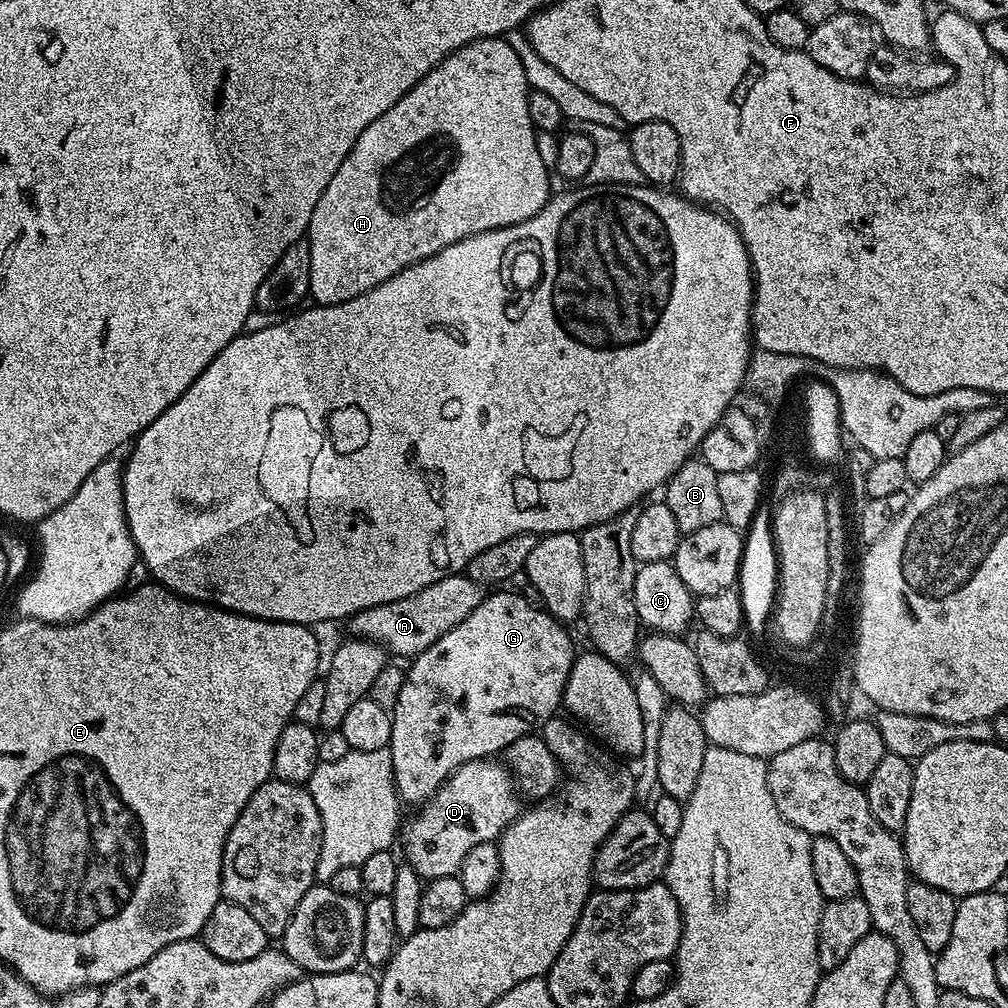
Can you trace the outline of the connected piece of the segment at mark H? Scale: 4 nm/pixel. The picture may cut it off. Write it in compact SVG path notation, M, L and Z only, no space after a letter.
M487 36L451 52L438 67L430 70L430 74L426 74L426 78L422 78L422 82L418 82L409 92L402 94L402 98L398 98L398 102L394 102L394 106L390 106L390 110L386 110L382 118L374 118L374 122L370 122L370 126L366 126L362 134L358 134L358 142L354 142L342 166L338 166L334 178L330 178L330 186L326 186L322 198L318 198L318 206L314 206L314 214L310 214L306 239L310 246L308 291L311 299L316 299L313 301L317 305L322 305L358 298L358 294L366 294L366 290L386 282L386 278L394 278L394 274L406 270L406 266L422 262L438 254L438 250L462 238L482 234L486 230L514 226L518 222L526 222L534 218L538 210L542 210L542 206L546 206L546 202L550 199L550 191L548 192L550 170L542 164L541 155L538 154L537 130L530 122L529 91L530 87L518 54L504 38Z

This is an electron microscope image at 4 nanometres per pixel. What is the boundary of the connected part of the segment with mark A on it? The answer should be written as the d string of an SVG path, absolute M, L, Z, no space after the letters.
M466 574L447 576L422 590L410 594L410 598L398 598L398 602L386 602L382 606L370 606L355 612L347 621L351 635L373 640L385 653L415 658L425 652L431 644L438 642L442 634L454 630L462 618L470 618L486 595L485 585L474 582Z

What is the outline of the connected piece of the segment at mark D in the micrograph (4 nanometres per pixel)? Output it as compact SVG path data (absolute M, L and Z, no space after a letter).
M499 759L471 760L458 766L455 772L440 785L440 789L415 809L416 816L410 817L409 820L407 817L403 821L402 831L398 836L399 843L401 845L404 843L403 859L424 882L457 875L466 854L470 854L474 846L499 841L500 835L520 815L522 805L516 797L516 788L518 789L517 781Z

